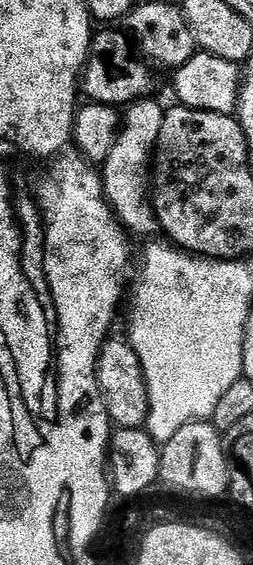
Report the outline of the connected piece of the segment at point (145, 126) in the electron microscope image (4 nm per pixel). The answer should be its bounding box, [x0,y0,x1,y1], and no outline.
[102,97,165,237]

